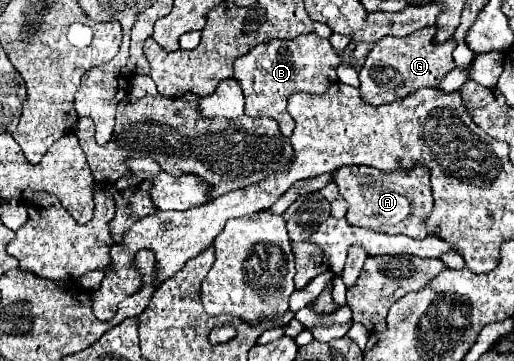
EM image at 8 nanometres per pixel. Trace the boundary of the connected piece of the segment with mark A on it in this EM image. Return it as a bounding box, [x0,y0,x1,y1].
[320,163,434,239]

